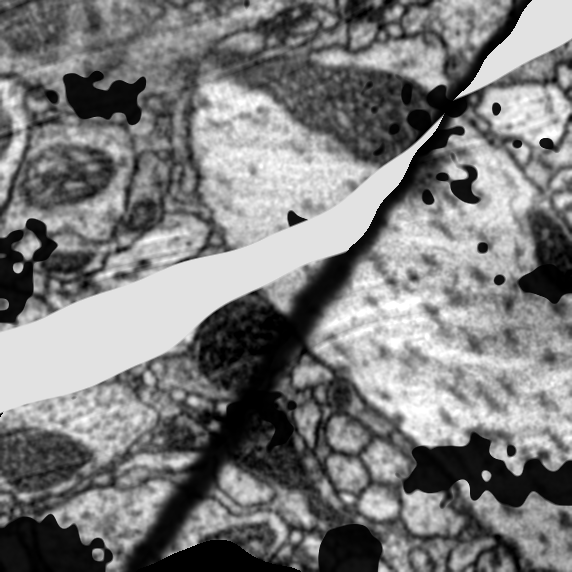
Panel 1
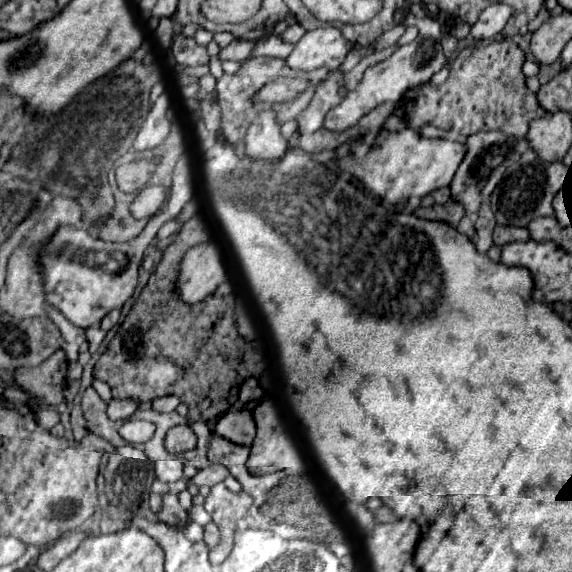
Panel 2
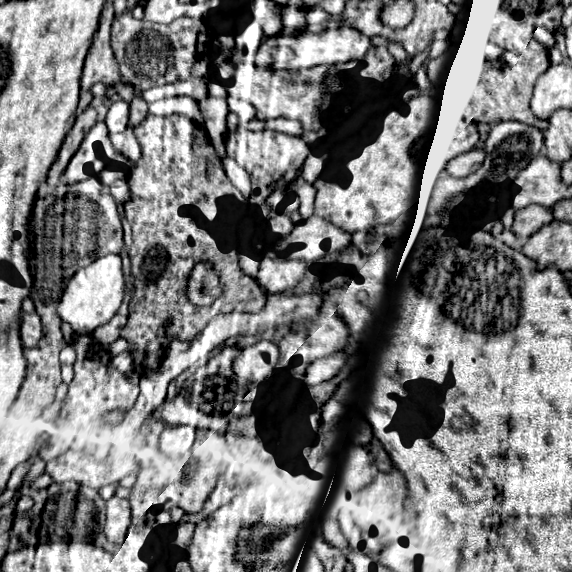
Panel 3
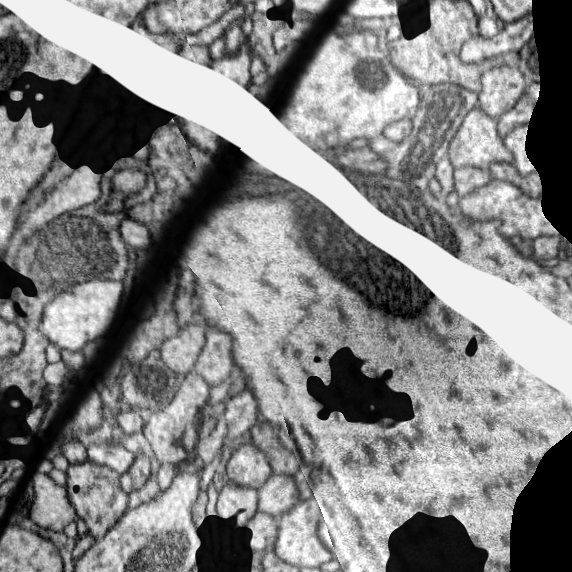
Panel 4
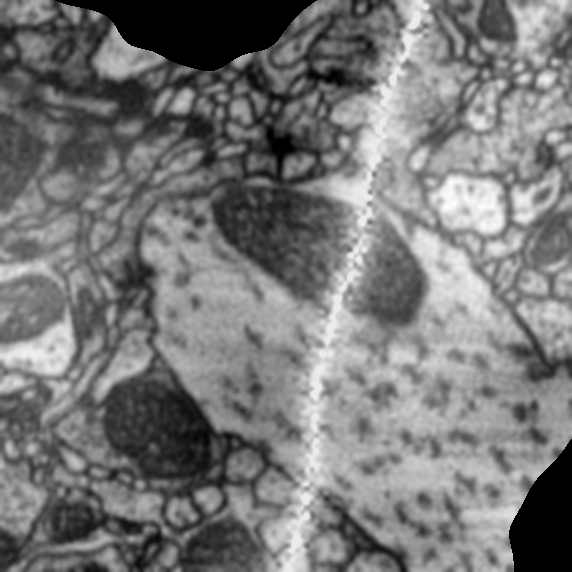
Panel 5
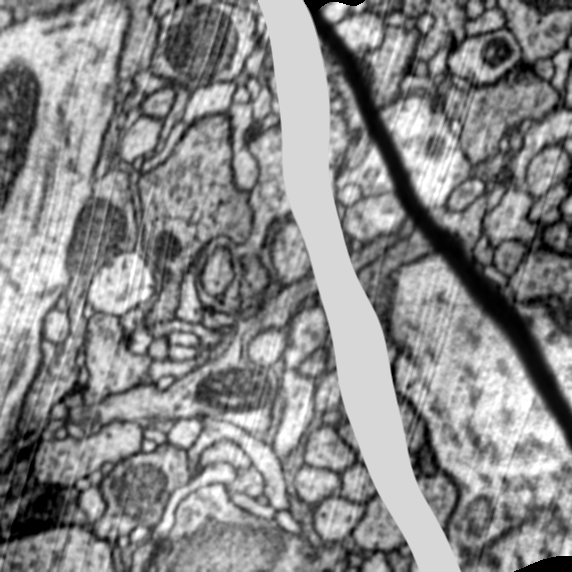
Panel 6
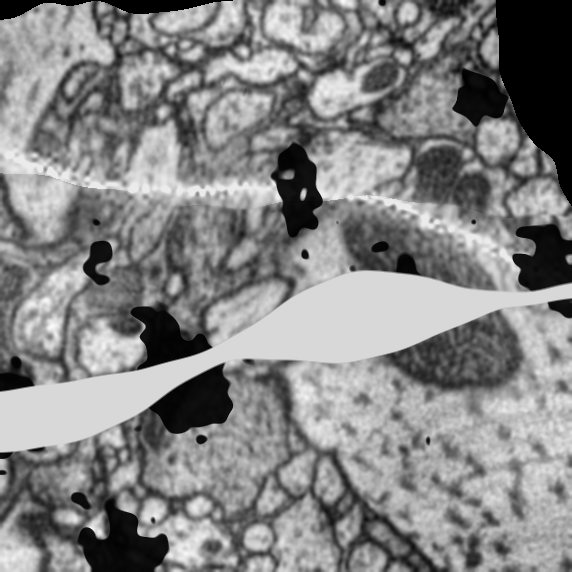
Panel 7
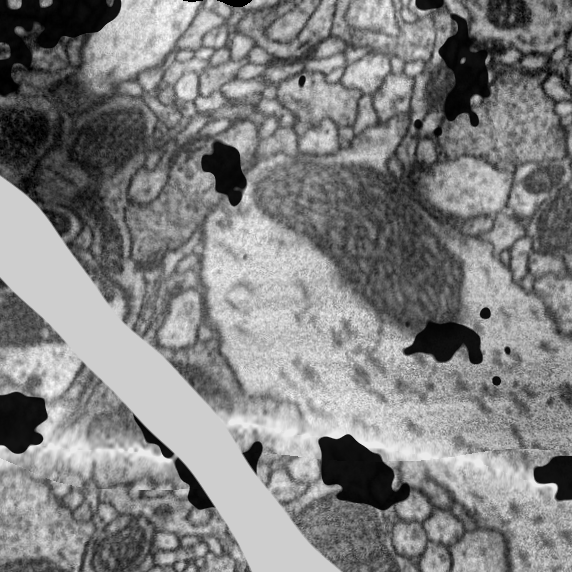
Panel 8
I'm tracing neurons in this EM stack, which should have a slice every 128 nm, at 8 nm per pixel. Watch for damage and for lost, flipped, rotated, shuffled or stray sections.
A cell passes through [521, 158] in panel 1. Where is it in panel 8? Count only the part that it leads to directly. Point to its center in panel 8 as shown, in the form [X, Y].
[475, 226]

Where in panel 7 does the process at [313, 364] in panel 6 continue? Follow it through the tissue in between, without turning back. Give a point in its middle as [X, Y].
[304, 543]

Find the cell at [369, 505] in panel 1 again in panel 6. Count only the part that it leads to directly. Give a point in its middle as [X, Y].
[337, 519]

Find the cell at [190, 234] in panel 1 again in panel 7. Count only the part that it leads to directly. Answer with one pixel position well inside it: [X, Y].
[233, 318]

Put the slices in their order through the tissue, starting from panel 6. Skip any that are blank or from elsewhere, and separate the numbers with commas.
6, 3, 4, 7, 2, 8, 5, 1

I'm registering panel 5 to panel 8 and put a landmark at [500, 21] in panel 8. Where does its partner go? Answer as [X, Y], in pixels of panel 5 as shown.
[501, 36]

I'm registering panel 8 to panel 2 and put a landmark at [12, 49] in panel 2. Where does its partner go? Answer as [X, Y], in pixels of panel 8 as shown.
[26, 82]

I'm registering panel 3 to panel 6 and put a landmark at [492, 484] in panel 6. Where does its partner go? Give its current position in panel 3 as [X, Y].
[454, 477]

